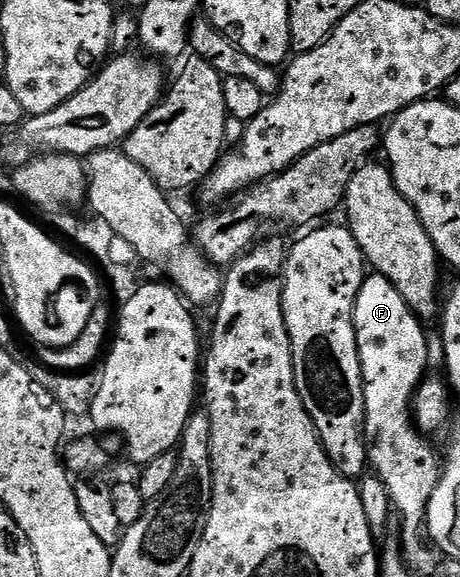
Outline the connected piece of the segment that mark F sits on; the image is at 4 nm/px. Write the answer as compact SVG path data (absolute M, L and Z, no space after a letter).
M378 272L365 276L358 291L358 299L354 303L352 318L364 380L364 435L368 446L370 469L375 476L382 479L392 500L393 510L404 520L403 544L416 545L426 525L428 501L438 487L442 472L441 458L436 458L436 449L428 442L431 440L416 428L412 410L416 390L426 377L424 360L428 357L428 341L424 338L423 327L420 326L423 325L421 318L415 316L406 299L398 295L394 283L390 283L390 279L386 279Z

